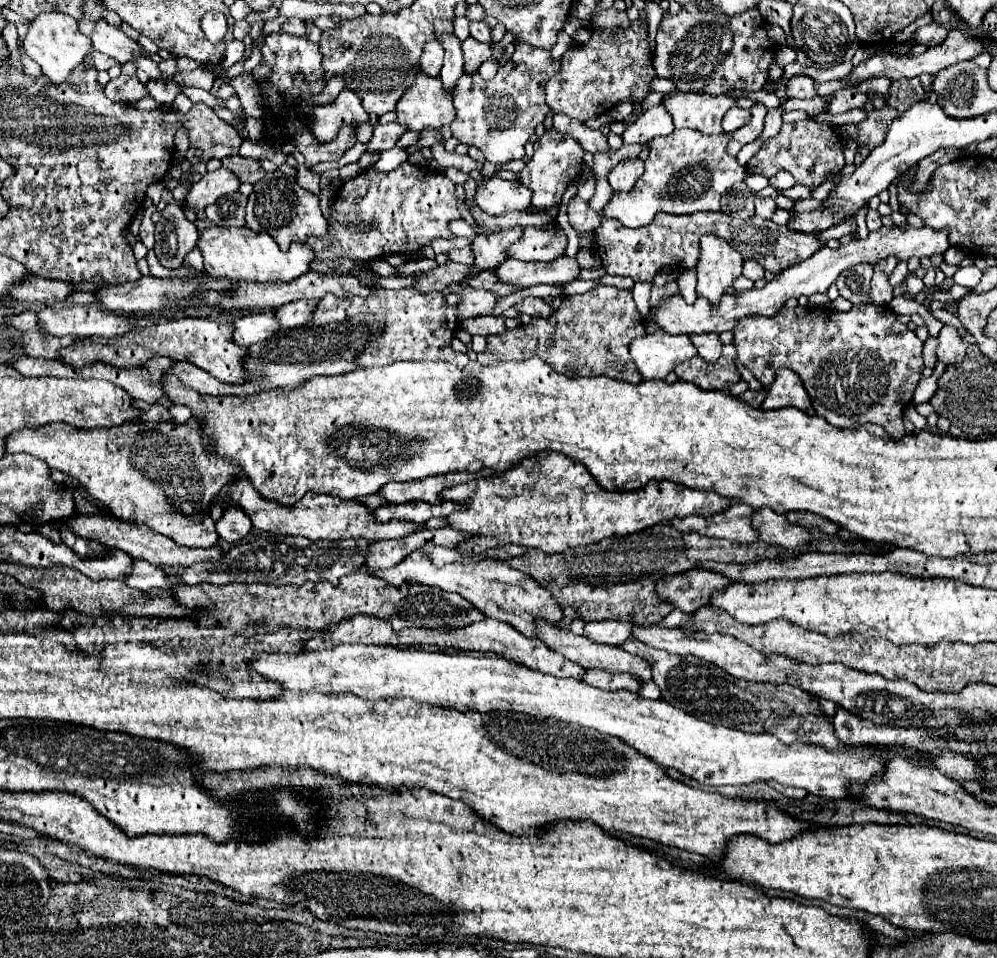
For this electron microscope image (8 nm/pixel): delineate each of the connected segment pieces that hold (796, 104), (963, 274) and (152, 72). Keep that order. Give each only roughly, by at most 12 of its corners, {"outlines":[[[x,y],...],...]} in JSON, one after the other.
{"outlines":[[[787,99],[785,111],[801,109],[809,117],[824,112],[825,100]],[[975,265],[955,273],[957,285],[973,289],[981,281],[981,271]],[[151,59],[137,61],[137,67],[149,75],[149,79],[161,77],[159,67]]]}

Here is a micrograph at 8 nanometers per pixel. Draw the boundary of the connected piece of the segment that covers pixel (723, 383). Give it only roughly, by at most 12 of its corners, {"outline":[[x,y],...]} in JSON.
{"outline":[[723,345],[715,363],[693,357],[675,365],[681,381],[725,391],[741,381],[735,347]]}

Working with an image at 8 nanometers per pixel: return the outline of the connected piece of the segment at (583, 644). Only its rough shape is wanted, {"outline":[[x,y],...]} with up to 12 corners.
{"outline":[[539,625],[539,639],[585,669],[651,679],[651,667],[623,649]]}

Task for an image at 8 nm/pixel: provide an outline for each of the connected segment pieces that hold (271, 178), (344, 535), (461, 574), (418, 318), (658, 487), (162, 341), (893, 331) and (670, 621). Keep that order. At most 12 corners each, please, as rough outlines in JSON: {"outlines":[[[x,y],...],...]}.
{"outlines":[[[295,177],[253,185],[245,221],[283,251],[327,235],[319,197]],[[237,479],[233,503],[275,535],[371,541],[425,529],[375,523],[357,499],[307,493],[295,505],[263,501]],[[421,551],[373,575],[455,591],[485,617],[537,637],[561,627],[553,595],[505,561],[435,567]],[[375,288],[368,298],[327,295],[313,323],[387,317],[359,367],[449,361],[457,309],[443,293]],[[541,453],[441,493],[477,555],[545,553],[723,513],[731,499],[651,481],[615,493]],[[185,319],[77,339],[61,361],[143,367],[163,355],[223,383],[247,379],[233,325]],[[885,305],[743,317],[737,361],[905,437],[923,343]],[[674,609],[659,624],[666,628],[680,627],[692,613]]]}

